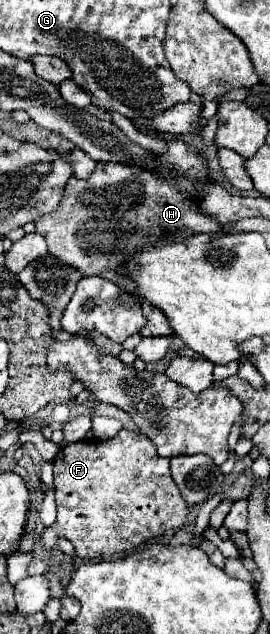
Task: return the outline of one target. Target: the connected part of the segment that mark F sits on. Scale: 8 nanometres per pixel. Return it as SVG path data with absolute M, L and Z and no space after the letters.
M121 430L109 440L81 440L71 442L59 450L53 460L55 466L55 502L57 520L51 528L45 528L41 544L51 550L57 538L67 538L75 546L75 554L83 560L95 560L111 554L121 554L139 548L153 536L163 536L169 530L183 526L187 516L187 504L183 502L169 470L169 458L157 456L153 442L139 432Z

